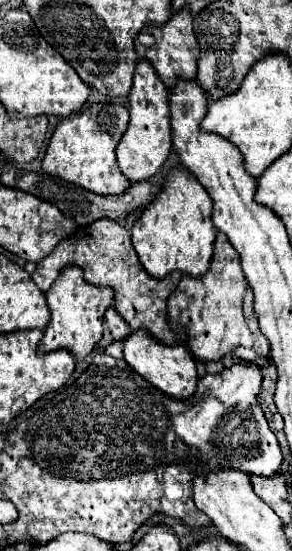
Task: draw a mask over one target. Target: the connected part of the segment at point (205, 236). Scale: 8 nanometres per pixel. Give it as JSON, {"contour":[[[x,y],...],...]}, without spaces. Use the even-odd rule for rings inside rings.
{"contour":[[[173,169],[163,185],[163,191],[149,207],[145,207],[131,229],[133,247],[143,269],[155,279],[163,279],[173,271],[191,277],[205,275],[213,257],[213,243],[217,235],[211,221],[211,209],[213,205],[203,185],[187,169]]]}

